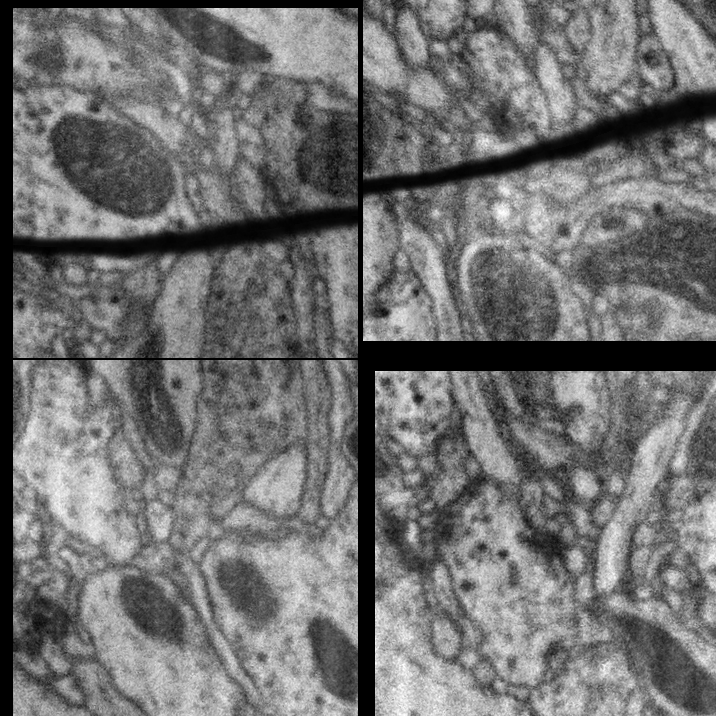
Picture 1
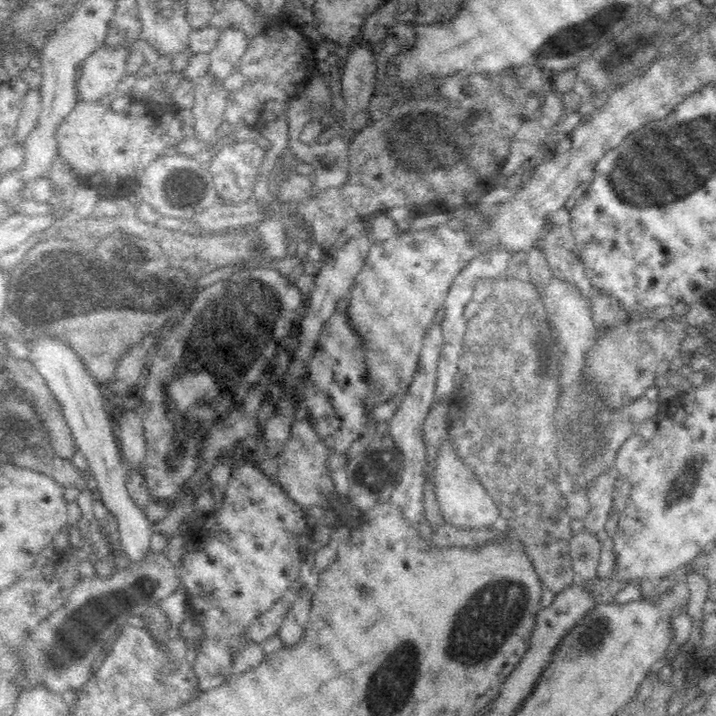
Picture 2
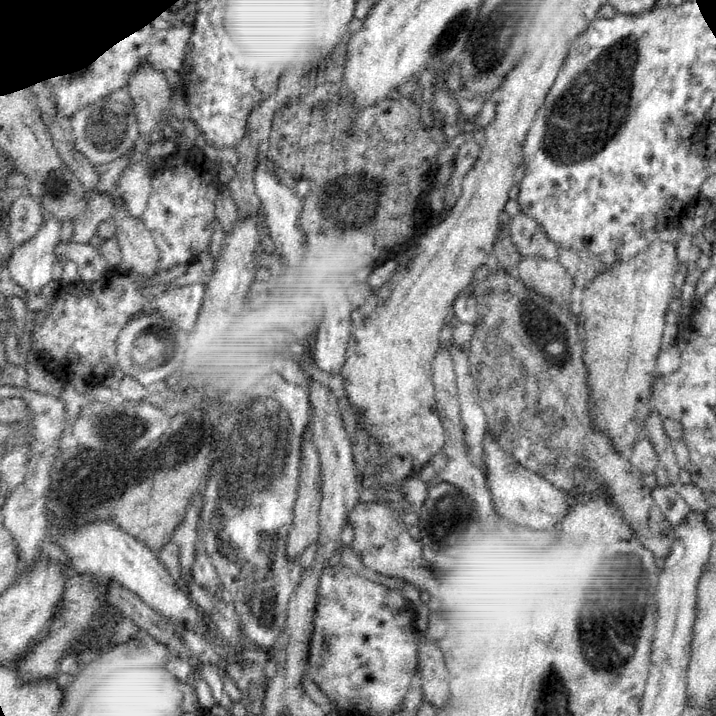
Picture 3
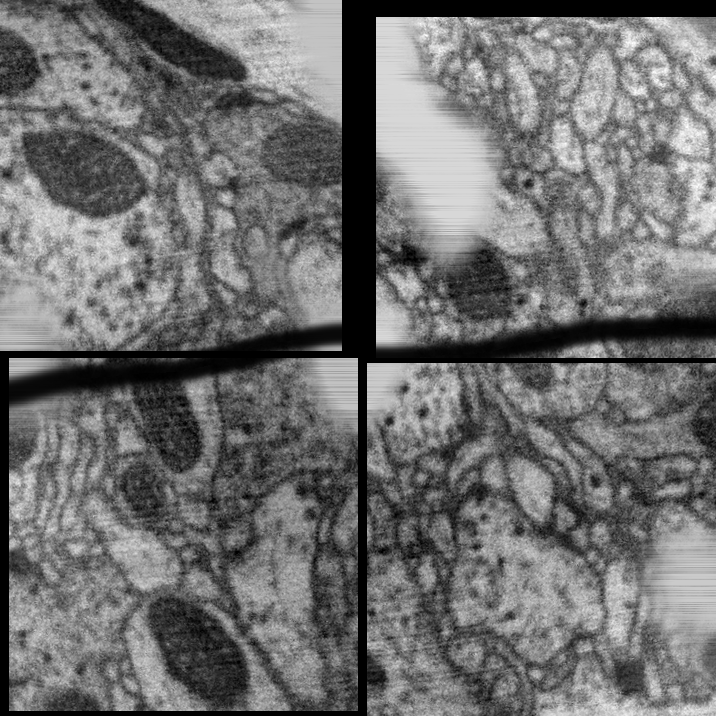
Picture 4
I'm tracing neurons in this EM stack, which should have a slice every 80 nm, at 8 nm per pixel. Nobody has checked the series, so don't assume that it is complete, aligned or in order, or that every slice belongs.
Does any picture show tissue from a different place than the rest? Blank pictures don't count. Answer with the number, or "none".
none

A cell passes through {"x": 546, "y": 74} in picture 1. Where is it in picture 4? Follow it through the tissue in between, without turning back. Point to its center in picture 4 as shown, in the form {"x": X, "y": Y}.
{"x": 564, "y": 146}

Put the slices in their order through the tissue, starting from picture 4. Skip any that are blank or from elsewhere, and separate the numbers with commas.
4, 1, 2, 3

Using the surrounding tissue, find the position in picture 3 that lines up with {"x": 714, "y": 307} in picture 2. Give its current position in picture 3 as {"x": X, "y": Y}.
{"x": 683, "y": 227}

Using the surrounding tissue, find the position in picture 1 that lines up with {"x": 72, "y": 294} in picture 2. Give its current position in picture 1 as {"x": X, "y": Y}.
{"x": 676, "y": 272}

